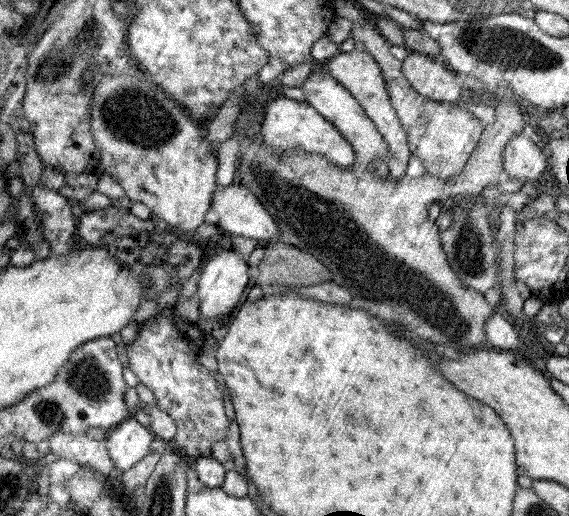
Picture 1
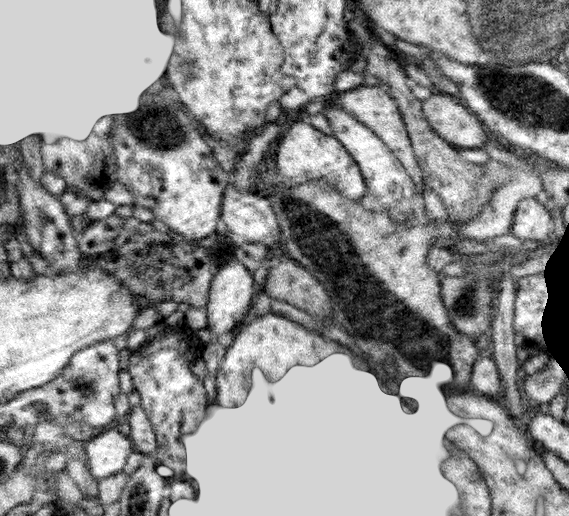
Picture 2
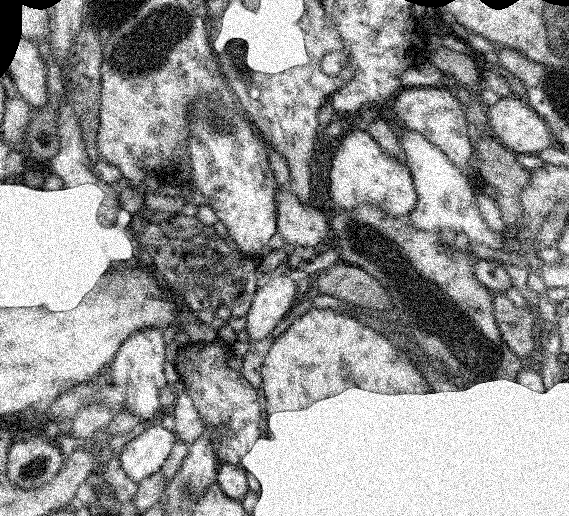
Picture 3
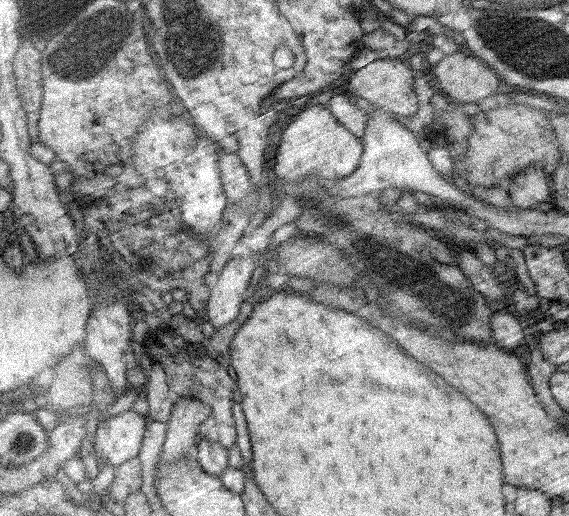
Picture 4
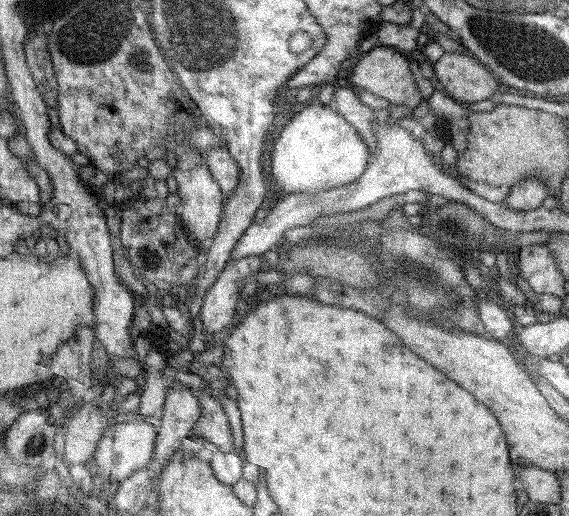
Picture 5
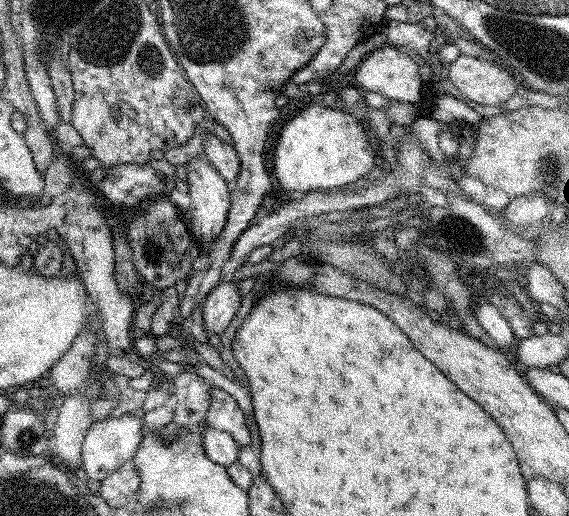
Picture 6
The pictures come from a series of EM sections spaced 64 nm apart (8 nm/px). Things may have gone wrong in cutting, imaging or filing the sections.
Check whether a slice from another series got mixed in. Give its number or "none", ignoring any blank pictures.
none

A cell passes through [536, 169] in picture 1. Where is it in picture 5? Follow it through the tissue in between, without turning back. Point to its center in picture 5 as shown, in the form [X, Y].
[529, 195]

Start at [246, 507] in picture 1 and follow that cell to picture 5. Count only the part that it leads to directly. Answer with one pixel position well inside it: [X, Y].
[196, 508]

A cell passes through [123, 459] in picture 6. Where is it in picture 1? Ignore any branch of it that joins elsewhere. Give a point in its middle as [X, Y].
[130, 444]

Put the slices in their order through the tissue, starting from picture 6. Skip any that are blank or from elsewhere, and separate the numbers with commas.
6, 5, 4, 3, 2, 1

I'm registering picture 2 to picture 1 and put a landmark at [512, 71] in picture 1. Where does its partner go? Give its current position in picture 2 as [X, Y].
[538, 127]

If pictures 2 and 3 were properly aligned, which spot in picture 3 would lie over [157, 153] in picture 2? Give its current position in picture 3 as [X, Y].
[222, 151]

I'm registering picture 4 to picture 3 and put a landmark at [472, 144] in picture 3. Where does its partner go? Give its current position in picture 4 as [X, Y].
[422, 102]

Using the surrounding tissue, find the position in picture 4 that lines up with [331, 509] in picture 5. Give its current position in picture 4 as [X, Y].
[319, 496]

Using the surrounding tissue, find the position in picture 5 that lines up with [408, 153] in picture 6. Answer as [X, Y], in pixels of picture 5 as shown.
[398, 151]

